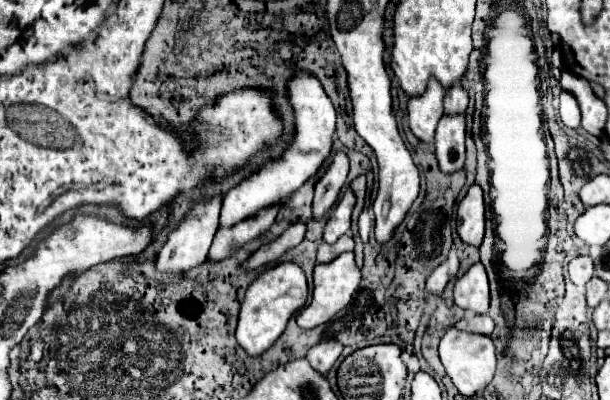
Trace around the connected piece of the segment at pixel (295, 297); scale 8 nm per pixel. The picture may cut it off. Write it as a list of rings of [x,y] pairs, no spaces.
[[[280,262],[274,268],[262,272],[246,290],[240,304],[240,320],[236,328],[236,340],[250,356],[260,356],[266,352],[284,332],[290,316],[306,304],[308,286],[302,268],[296,262]]]

